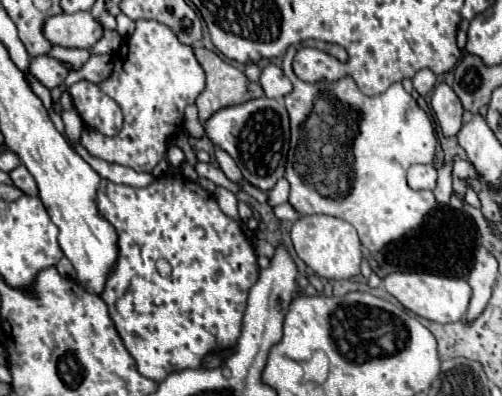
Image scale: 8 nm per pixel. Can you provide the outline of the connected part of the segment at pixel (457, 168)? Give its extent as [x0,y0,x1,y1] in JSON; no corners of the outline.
[452,158,481,182]

